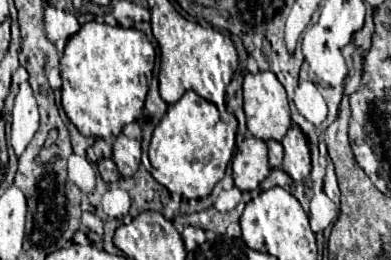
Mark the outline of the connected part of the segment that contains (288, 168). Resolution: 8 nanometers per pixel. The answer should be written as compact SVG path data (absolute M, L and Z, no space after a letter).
M293 125L287 135L283 137L283 147L285 147L285 159L283 159L283 171L295 181L303 181L311 173L311 155L307 147L307 139L301 133L297 125Z

